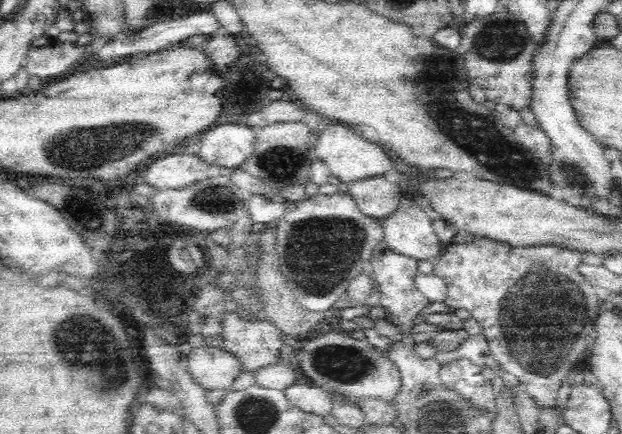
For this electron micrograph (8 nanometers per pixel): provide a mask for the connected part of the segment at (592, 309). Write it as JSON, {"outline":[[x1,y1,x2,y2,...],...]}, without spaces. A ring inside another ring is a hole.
{"outline":[[477,237,470,243,450,243,442,255,431,261,432,274,444,280,447,287,443,301,454,309,467,309,471,317,484,329,488,346,500,368,516,376,538,402,540,408,554,408,562,383,573,373,586,351,586,339,594,331,600,309,601,295,578,272,581,253,570,247,538,245,538,247,512,247,507,243]]}

